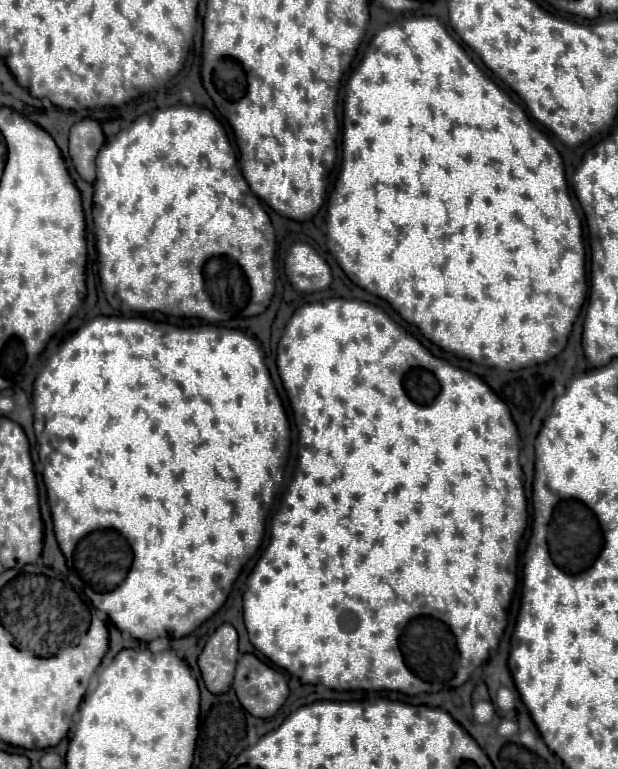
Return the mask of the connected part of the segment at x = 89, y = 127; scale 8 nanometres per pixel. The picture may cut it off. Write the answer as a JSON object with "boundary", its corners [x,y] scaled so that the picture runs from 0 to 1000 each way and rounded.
{"boundary":[[[134,155],[115,165],[112,173],[112,202],[118,207],[121,222],[141,238],[154,235],[154,204],[167,191],[170,178],[163,163],[150,155]]]}

